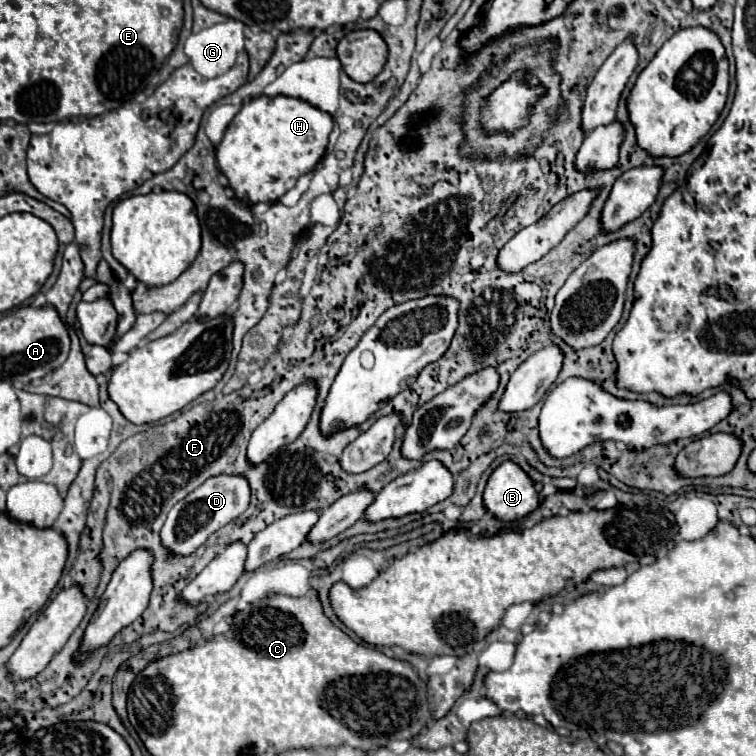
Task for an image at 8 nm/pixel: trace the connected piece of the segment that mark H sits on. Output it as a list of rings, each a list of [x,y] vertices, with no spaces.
[[[257,96],[243,104],[217,146],[217,164],[239,200],[277,202],[299,176],[315,168],[325,154],[333,116],[291,96]]]

